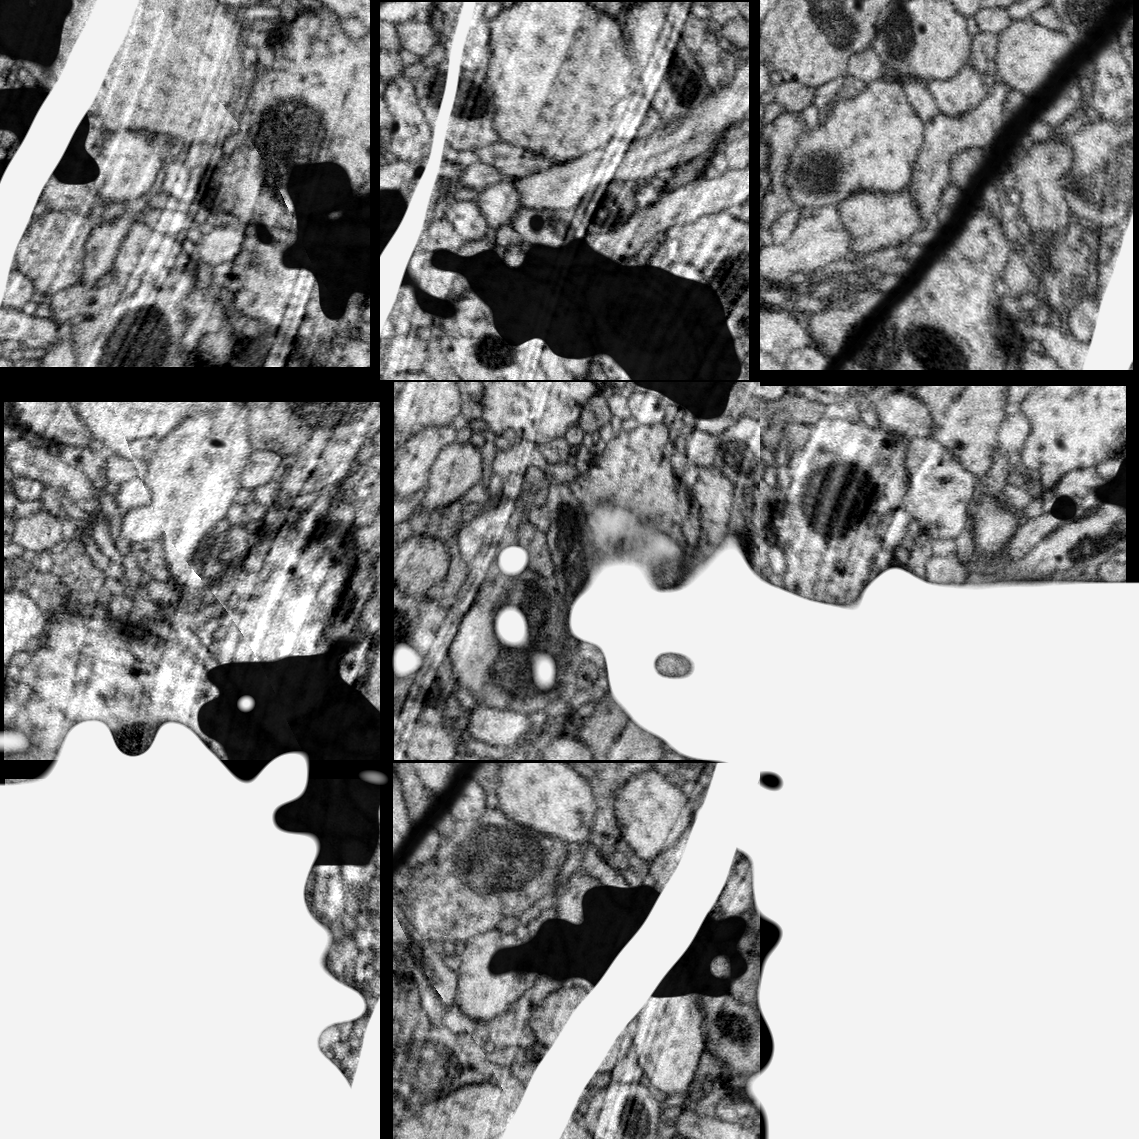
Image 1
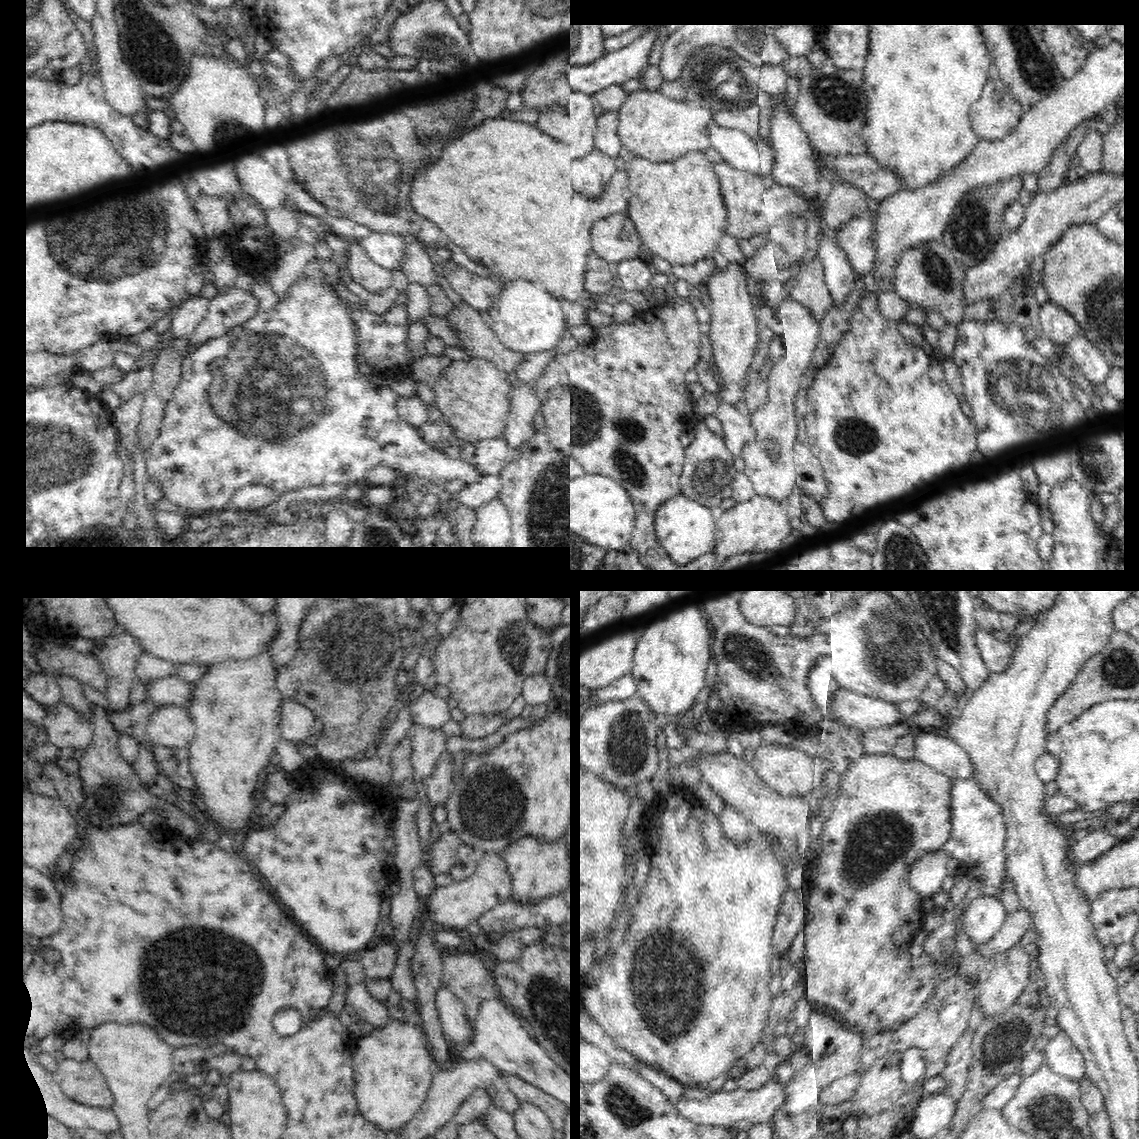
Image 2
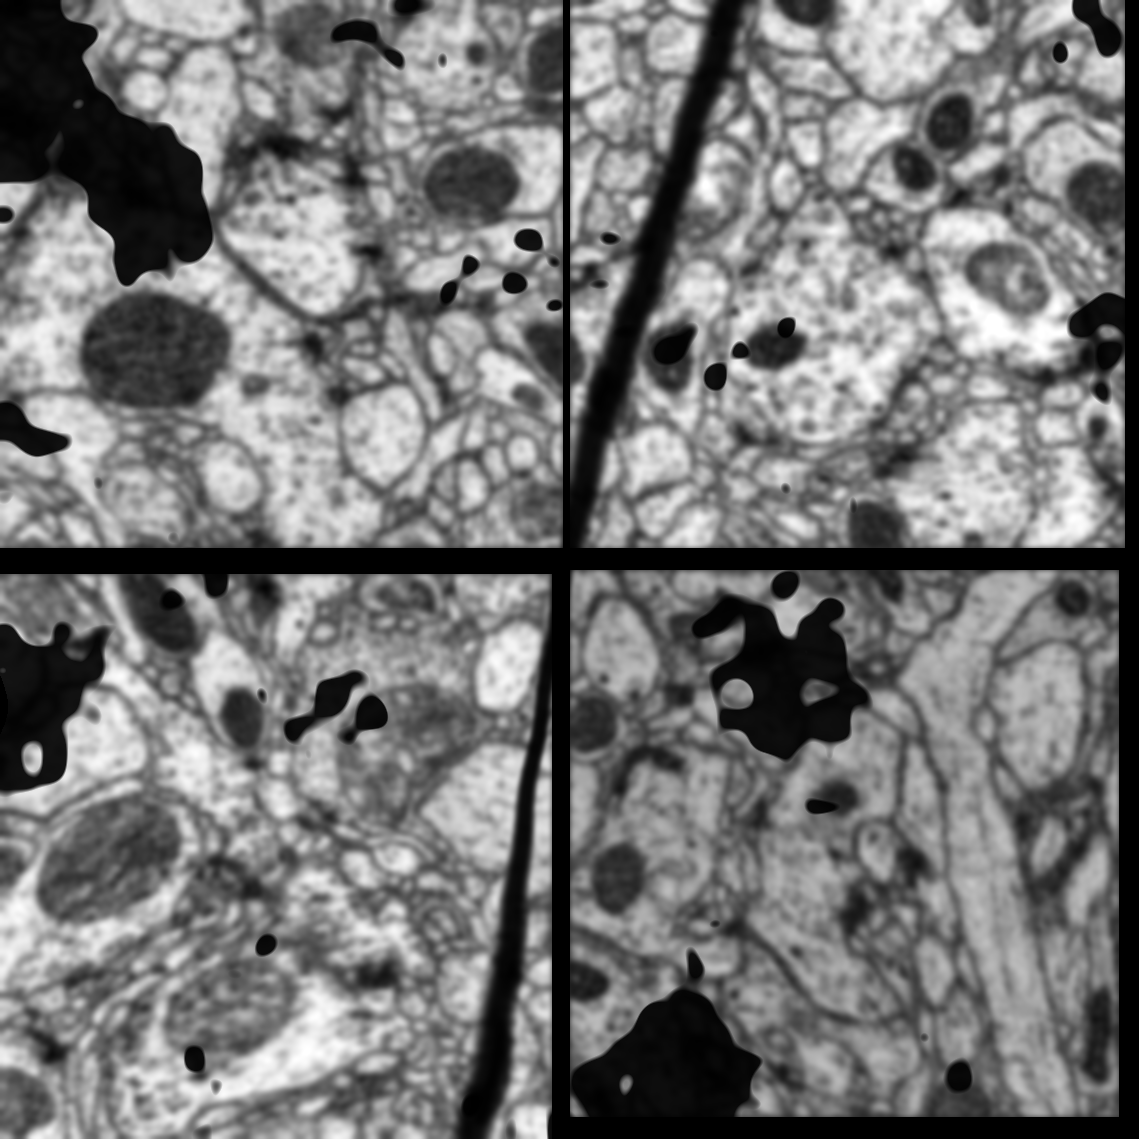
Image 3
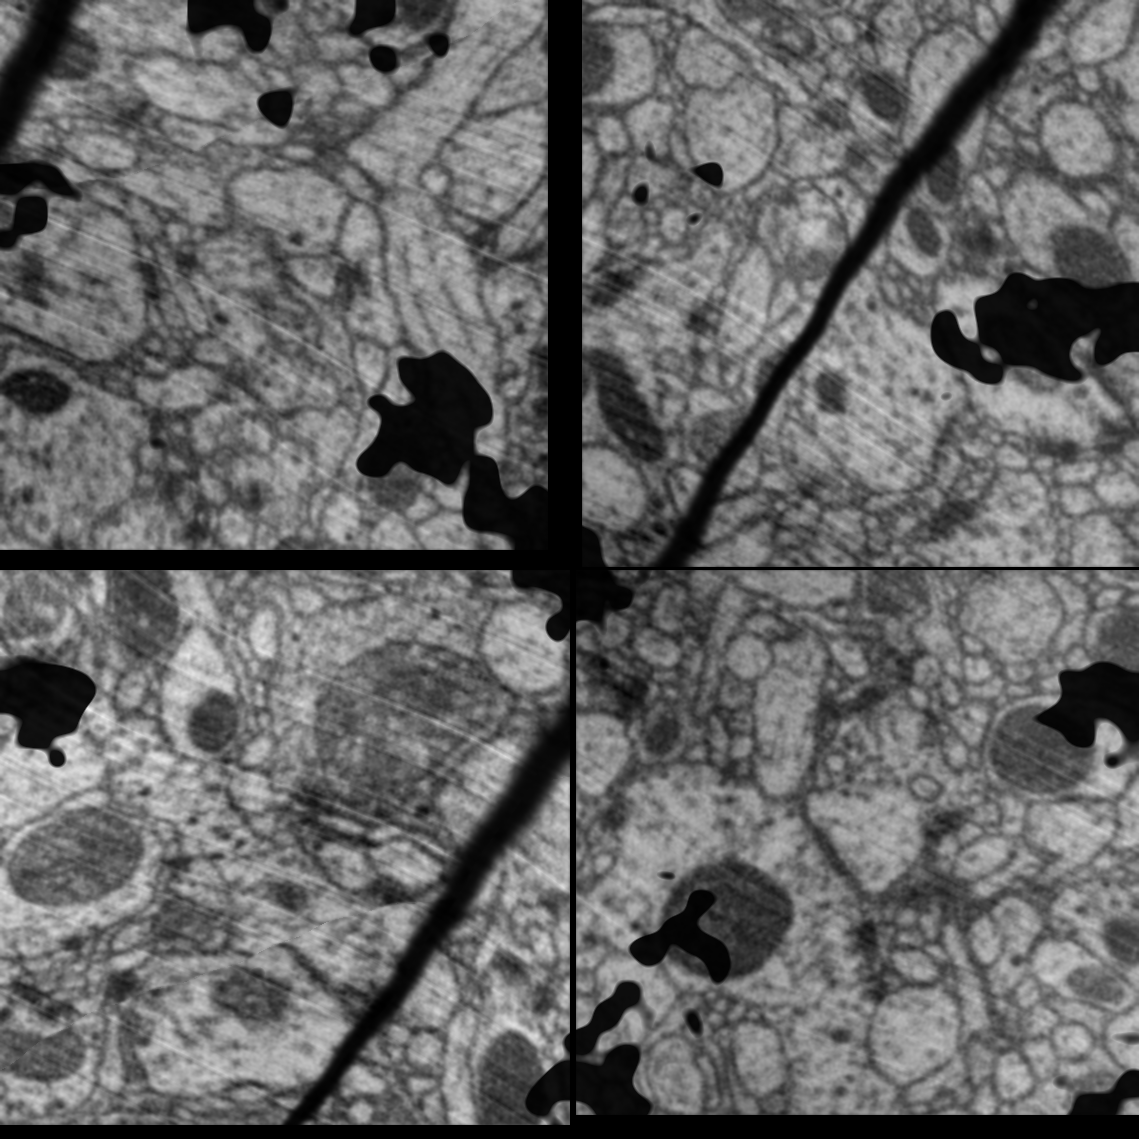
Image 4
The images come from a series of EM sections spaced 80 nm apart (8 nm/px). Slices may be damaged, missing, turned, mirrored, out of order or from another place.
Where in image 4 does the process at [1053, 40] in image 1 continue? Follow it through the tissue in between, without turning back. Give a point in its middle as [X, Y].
[702, 62]

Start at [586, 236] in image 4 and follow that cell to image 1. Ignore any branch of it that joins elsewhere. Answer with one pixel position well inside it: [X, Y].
[946, 135]

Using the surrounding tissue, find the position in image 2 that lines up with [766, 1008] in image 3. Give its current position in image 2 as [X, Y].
[823, 1070]

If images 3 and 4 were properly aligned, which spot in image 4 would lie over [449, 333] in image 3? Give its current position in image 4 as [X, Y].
[999, 921]

